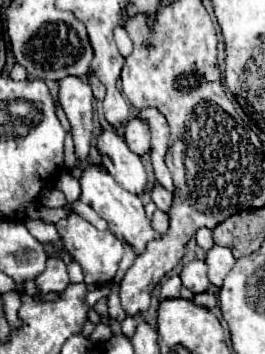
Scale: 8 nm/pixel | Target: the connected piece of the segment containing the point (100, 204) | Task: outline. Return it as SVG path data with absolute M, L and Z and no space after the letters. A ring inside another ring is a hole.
M98 164L86 168L82 172L82 178L80 178L80 186L82 186L82 194L80 194L80 200L88 206L94 208L96 214L100 214L106 222L108 222L108 230L122 242L130 244L132 250L136 254L142 254L146 244L150 240L158 240L162 238L154 228L152 228L152 222L146 218L144 214L144 204L138 196L130 194L128 190L122 190L122 186L118 186L118 182L114 182L114 178L106 172L100 170Z

